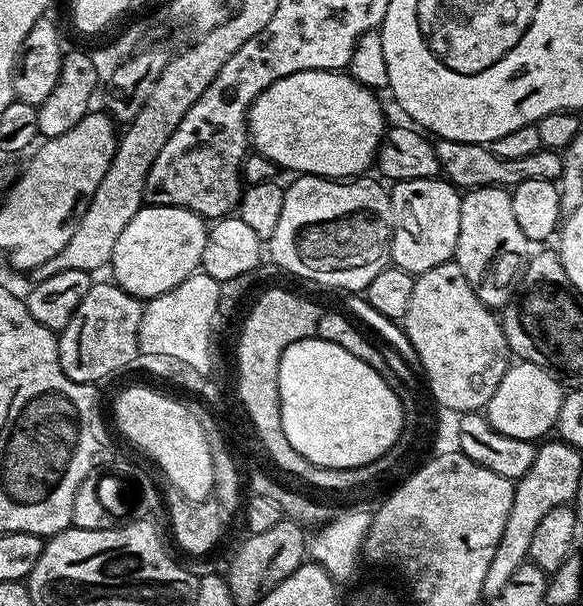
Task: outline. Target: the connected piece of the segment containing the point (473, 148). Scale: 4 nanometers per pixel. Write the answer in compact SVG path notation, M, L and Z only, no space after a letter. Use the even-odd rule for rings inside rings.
M438 139L434 143L436 157L442 166L442 175L459 189L472 187L505 187L513 189L524 181L557 181L562 176L562 156L557 151L539 149L536 153L528 153L528 157L516 157L508 161L504 157L496 157L496 153L485 143L461 143L451 139Z

